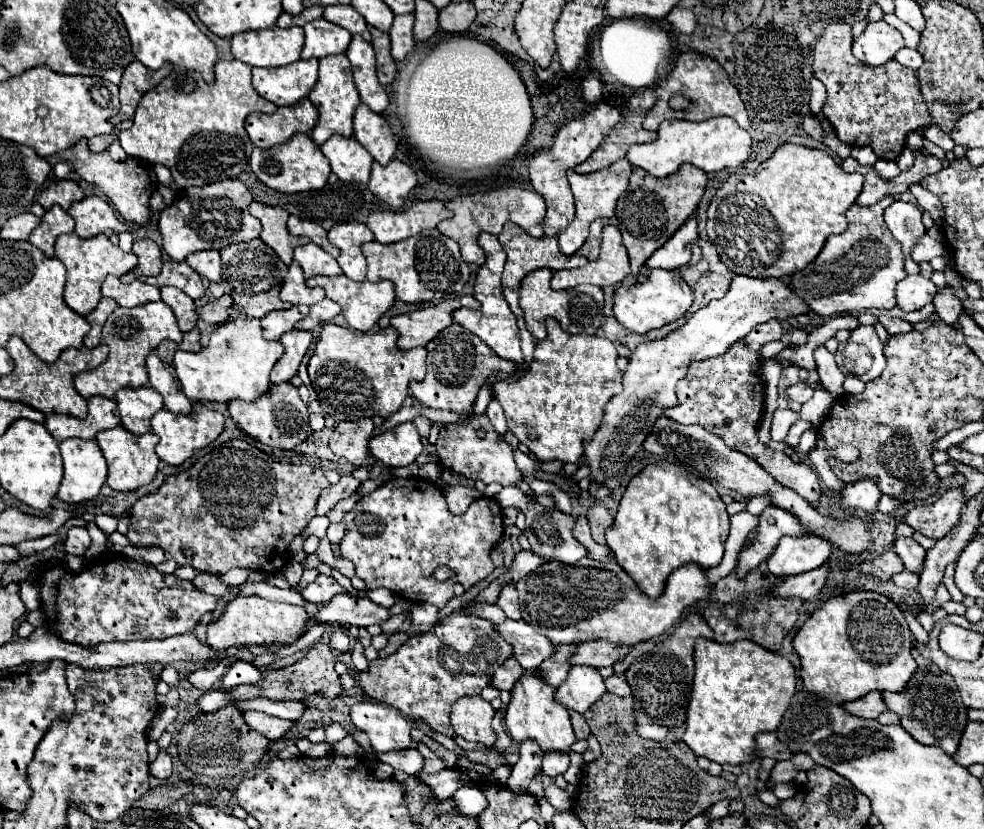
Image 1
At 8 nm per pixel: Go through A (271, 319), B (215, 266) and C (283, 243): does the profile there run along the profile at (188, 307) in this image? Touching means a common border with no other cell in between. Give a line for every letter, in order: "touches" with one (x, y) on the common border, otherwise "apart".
A: apart
B: apart
C: apart

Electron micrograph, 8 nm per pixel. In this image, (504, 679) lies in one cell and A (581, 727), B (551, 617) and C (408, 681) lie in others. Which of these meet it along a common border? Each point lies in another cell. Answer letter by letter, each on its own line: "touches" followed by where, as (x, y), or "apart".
A: apart
B: apart
C: touches (499, 666)

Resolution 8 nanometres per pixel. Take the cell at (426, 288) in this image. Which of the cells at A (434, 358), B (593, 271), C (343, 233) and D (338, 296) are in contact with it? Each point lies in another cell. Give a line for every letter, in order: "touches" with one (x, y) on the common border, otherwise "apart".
A: apart
B: apart
C: touches (365, 256)
D: touches (389, 281)

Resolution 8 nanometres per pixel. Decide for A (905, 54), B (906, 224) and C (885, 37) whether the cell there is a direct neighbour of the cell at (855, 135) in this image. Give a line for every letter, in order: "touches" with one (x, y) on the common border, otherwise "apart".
A: touches (904, 65)
B: apart
C: touches (865, 62)

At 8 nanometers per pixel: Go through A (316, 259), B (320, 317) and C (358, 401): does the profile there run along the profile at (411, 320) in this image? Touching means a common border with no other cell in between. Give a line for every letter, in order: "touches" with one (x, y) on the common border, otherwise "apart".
A: apart
B: apart
C: touches (397, 340)

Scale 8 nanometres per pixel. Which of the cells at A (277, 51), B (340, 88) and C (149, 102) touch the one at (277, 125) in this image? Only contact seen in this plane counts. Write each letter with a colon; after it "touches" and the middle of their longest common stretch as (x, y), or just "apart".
A: apart
B: touches (317, 113)
C: touches (245, 120)

